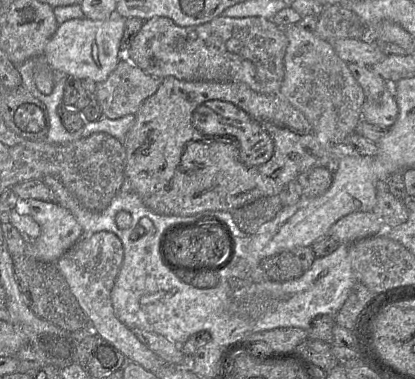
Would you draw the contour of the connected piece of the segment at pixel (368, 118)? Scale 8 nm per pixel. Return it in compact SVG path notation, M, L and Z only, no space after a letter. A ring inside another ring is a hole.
M384 91L374 100L366 100L361 111L361 121L384 129L392 127L399 114L399 107L393 94Z

